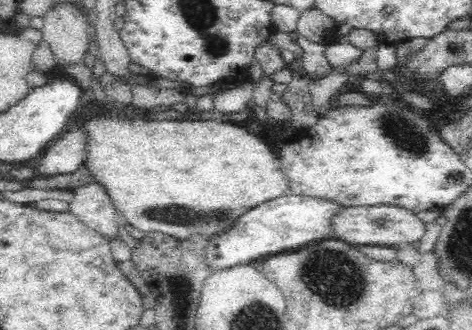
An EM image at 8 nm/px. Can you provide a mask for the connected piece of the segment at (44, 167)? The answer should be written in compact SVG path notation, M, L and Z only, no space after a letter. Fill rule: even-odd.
M67 131L56 142L52 142L44 154L34 162L33 168L45 178L71 175L84 162L82 135L78 131Z

